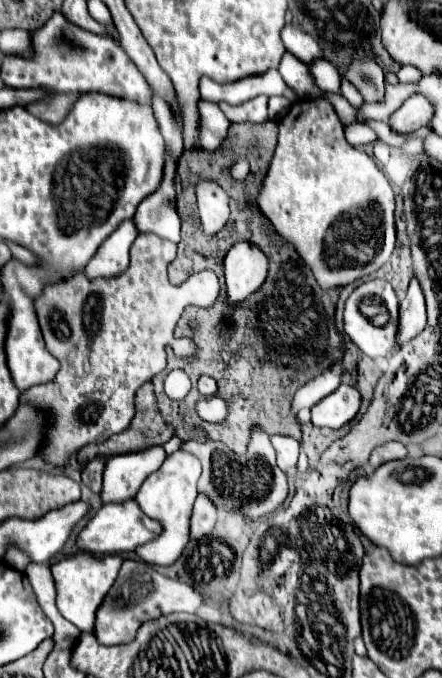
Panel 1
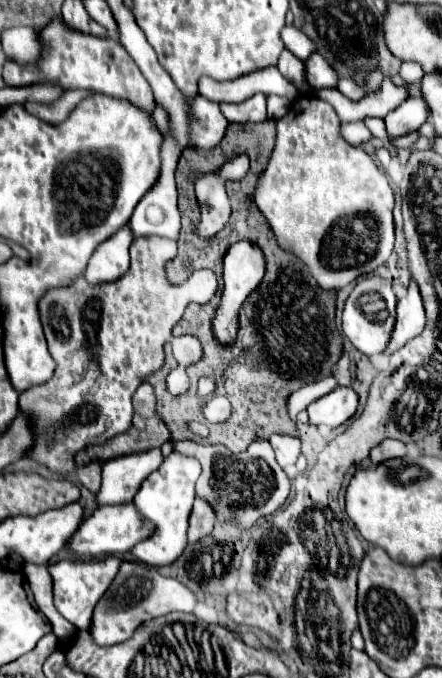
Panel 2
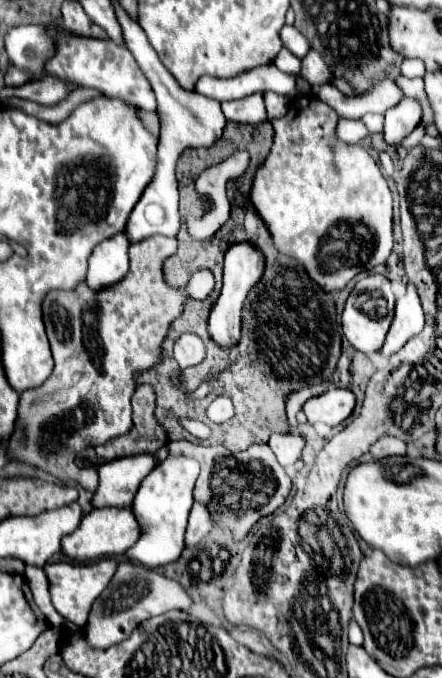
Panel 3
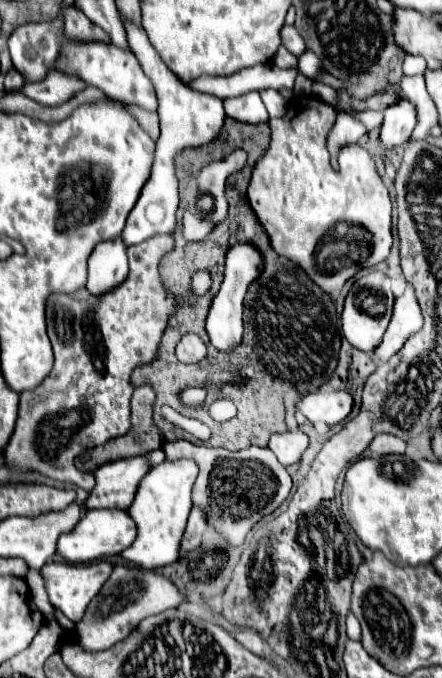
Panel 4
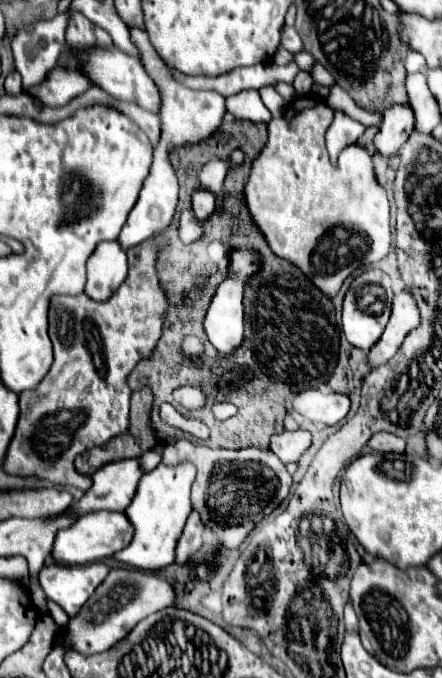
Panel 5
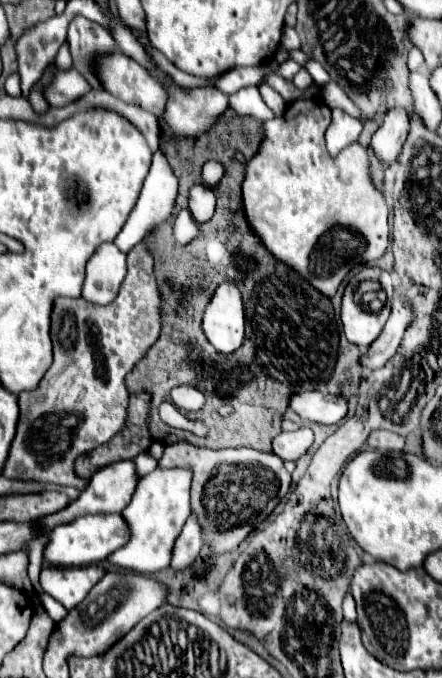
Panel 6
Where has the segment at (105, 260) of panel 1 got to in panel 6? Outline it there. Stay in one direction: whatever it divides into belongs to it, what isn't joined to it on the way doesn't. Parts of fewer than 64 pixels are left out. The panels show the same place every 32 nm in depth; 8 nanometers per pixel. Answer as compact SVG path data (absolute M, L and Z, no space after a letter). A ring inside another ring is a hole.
M100 244L86 264L82 296L94 304L110 304L126 276L126 254L116 244Z

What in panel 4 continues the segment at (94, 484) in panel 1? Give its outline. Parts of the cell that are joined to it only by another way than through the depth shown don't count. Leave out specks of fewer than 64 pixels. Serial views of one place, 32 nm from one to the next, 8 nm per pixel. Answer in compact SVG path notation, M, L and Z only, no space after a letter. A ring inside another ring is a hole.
M154 236L140 244L130 246L130 272L128 278L116 286L108 296L92 296L86 288L74 294L52 294L46 300L46 326L48 338L54 350L54 368L50 376L34 390L20 394L20 408L16 430L4 450L6 464L20 470L36 470L58 482L74 484L84 490L92 490L96 480L94 472L74 470L74 458L90 446L106 444L110 438L122 436L130 430L130 374L136 366L144 366L156 360L158 344L170 316L178 310L178 296L170 294L162 280L158 264L164 254L174 248L174 238ZM199 271L193 276L190 292L194 296L204 296L210 290L210 286L212 286L210 274L207 271Z

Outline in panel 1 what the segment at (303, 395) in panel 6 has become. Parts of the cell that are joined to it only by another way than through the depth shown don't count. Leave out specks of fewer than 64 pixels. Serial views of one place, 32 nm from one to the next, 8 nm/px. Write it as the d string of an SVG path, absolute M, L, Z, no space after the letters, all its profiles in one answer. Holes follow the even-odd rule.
M340 384L336 392L332 392L312 408L312 424L338 430L358 414L360 404L360 392L350 384Z

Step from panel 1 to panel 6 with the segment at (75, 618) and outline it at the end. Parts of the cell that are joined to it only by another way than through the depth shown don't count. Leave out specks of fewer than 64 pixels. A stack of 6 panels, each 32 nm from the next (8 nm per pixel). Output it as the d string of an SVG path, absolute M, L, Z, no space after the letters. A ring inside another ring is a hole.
M88 565L84 568L58 568L44 566L40 572L40 586L46 594L58 600L66 610L76 608L88 596L88 592L106 574L102 566Z

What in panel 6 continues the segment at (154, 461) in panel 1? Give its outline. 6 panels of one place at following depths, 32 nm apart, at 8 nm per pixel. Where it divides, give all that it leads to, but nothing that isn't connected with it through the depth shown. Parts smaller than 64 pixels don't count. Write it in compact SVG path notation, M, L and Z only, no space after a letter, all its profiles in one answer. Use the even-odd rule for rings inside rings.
M124 460L124 462L116 462L116 464L108 464L108 468L100 468L100 472L96 472L90 480L90 486L86 490L80 492L80 498L70 502L64 510L52 514L52 516L44 516L40 518L40 524L44 528L52 528L54 524L64 524L64 522L72 522L80 516L86 516L86 514L98 514L98 512L122 512L128 504L130 504L130 498L136 490L136 484L138 484L138 474L136 474L136 466L134 466L134 460Z

